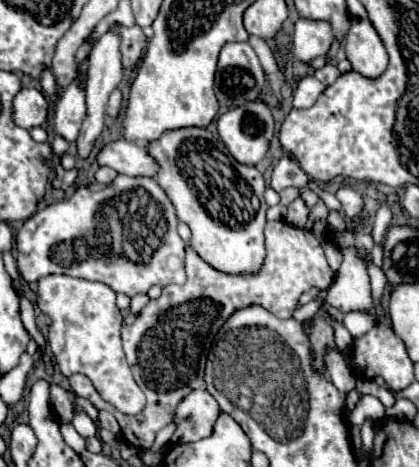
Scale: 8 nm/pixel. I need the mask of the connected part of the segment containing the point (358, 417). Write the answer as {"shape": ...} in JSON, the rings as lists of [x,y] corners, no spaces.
{"shape":[[[363,395],[361,401],[357,403],[357,407],[351,411],[349,415],[349,421],[357,427],[361,427],[365,423],[365,419],[371,419],[371,421],[381,421],[385,418],[385,407],[383,403],[374,397],[373,395]]]}

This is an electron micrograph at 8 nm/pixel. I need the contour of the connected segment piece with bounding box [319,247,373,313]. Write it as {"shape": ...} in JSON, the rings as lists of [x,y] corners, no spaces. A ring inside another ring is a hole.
{"shape":[[[357,247],[343,249],[343,261],[351,263],[343,263],[339,267],[337,281],[333,281],[329,289],[319,293],[319,301],[329,307],[337,307],[341,313],[363,309],[373,313],[369,275],[361,257],[357,255]]]}

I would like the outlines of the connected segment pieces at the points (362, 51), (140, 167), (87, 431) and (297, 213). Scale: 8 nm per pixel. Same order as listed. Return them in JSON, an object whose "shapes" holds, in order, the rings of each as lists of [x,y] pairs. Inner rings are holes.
{"shapes":[[[[369,19],[353,21],[345,37],[345,53],[353,71],[365,77],[379,77],[389,63],[387,49]]],[[[117,139],[103,145],[103,149],[97,153],[97,163],[111,167],[117,173],[133,177],[135,175],[153,177],[157,173],[157,163],[153,161],[153,157],[147,155],[145,145],[125,139]]],[[[85,411],[75,413],[75,417],[73,417],[71,423],[73,423],[75,431],[77,431],[79,435],[83,435],[85,439],[91,437],[91,435],[97,435],[97,425],[91,421],[91,417],[89,417]]],[[[297,197],[297,199],[287,207],[287,217],[285,217],[285,219],[287,219],[291,225],[305,227],[305,223],[307,223],[307,219],[309,219],[309,213],[311,213],[311,209],[305,205],[303,197]]]]}

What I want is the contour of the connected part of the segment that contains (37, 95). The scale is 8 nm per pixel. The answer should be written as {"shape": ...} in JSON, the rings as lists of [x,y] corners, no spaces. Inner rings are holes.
{"shape":[[[23,87],[13,99],[13,113],[15,113],[15,123],[19,127],[31,129],[31,127],[43,125],[47,121],[49,103],[45,101],[45,97],[39,89]]]}

